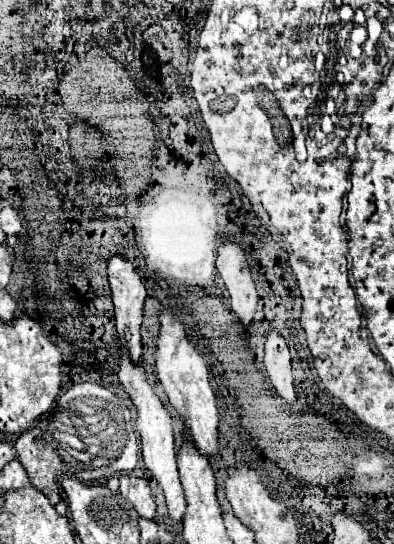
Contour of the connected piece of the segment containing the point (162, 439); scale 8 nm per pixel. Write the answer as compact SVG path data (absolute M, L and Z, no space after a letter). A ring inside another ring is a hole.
M122 352L118 354L120 362L118 362L118 384L124 386L124 390L128 392L128 396L132 398L136 410L138 410L138 418L136 418L136 426L140 430L142 436L142 458L146 462L146 468L150 470L150 474L160 482L164 496L166 496L166 504L168 504L168 518L174 524L182 524L184 512L186 512L186 500L184 500L184 492L182 492L182 484L178 480L178 470L176 470L176 450L174 450L174 440L172 434L168 434L168 412L162 406L160 398L154 394L152 386L146 380L144 368L140 364L132 364L128 360L128 354Z

